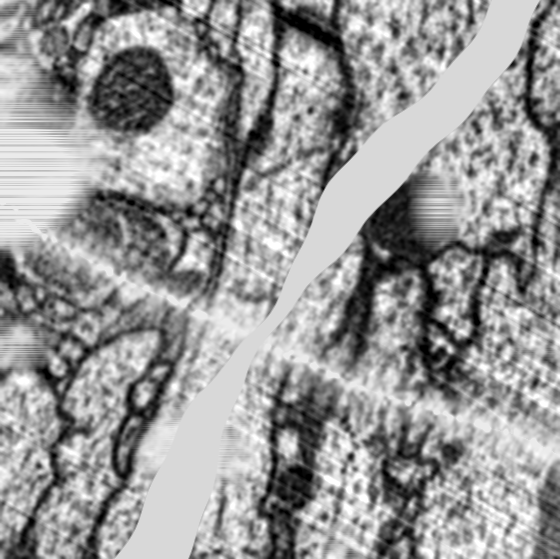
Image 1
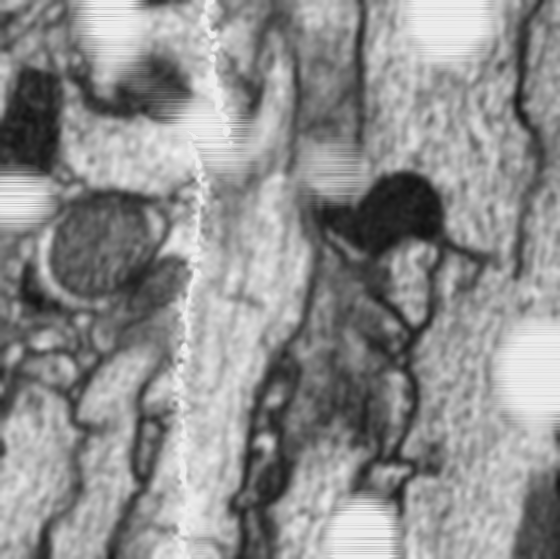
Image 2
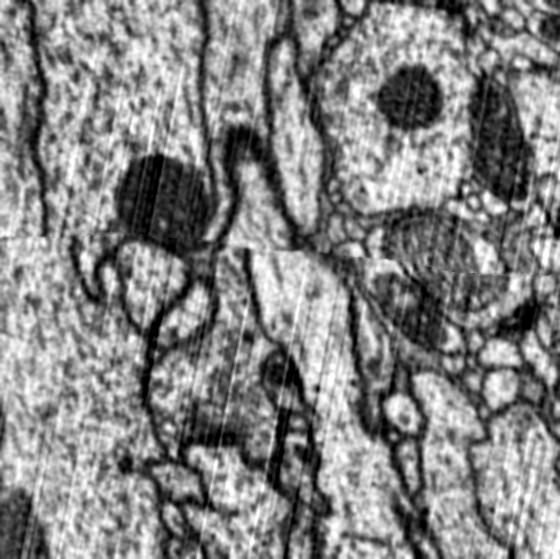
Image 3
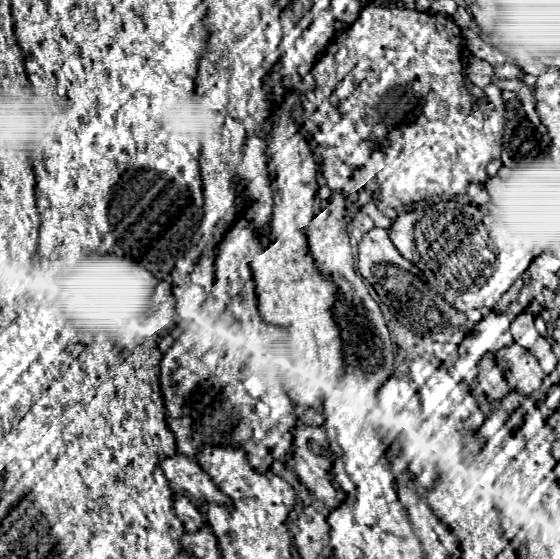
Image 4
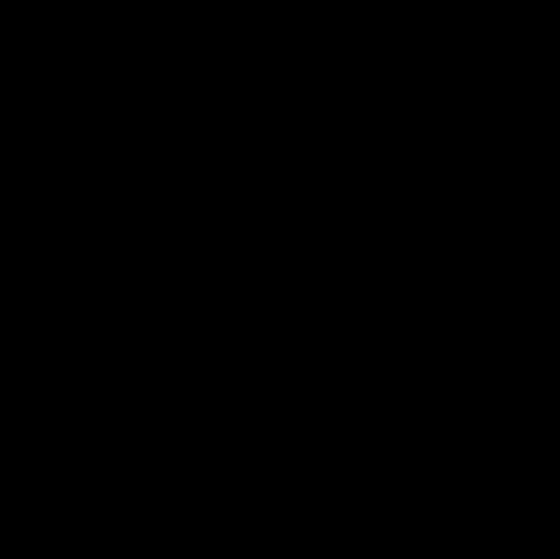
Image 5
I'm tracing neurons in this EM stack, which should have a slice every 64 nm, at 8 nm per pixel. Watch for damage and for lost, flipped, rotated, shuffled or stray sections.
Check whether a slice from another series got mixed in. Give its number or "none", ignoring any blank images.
none

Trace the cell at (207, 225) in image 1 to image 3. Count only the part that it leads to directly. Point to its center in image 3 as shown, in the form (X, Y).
(335, 231)

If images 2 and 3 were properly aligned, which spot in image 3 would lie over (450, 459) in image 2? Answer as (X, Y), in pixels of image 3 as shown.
(108, 456)

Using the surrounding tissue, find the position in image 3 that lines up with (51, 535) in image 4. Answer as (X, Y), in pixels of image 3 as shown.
(41, 543)

